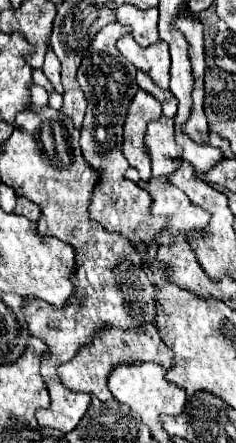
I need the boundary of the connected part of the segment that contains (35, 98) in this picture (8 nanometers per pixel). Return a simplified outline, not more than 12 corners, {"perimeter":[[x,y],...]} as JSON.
{"perimeter":[[32,85],[34,111],[48,105],[48,93]]}

